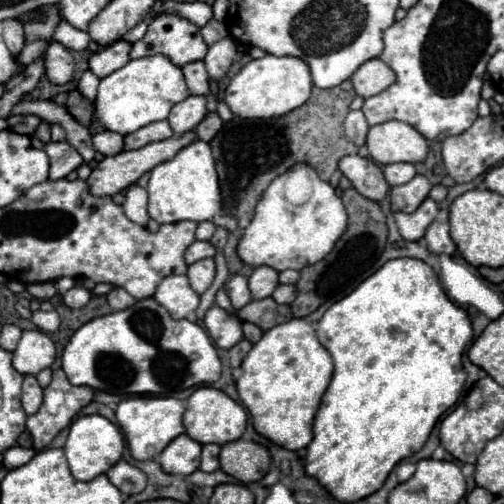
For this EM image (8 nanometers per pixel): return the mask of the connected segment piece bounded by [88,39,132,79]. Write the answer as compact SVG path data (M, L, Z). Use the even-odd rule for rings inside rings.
M124 39L118 41L118 43L112 43L108 47L104 47L102 51L98 51L98 53L94 53L90 57L90 61L88 61L90 71L94 75L98 75L100 79L106 77L106 75L110 75L110 73L114 73L116 69L124 67L130 61L130 57L128 57L130 47L132 47L132 43L128 43Z

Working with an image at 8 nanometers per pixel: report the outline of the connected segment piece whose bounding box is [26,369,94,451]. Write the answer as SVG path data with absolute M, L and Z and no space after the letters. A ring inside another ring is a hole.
M62 369L54 371L54 377L48 387L43 390L43 402L38 413L30 415L26 421L26 429L32 435L34 441L34 449L42 451L44 447L48 447L52 443L52 439L72 423L72 419L76 417L76 413L86 407L94 397L94 391L90 387L74 387L68 379L66 373Z

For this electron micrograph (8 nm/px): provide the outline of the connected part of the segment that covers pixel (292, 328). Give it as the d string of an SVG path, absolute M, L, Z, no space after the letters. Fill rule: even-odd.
M290 319L266 331L242 361L236 381L240 402L252 417L254 429L284 449L308 447L312 421L332 379L332 369L332 357L320 345L308 319Z

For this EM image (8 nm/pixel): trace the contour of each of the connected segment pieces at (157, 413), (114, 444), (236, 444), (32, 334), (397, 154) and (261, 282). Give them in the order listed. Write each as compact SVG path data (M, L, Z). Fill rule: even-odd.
M133 395L130 399L122 401L116 409L118 425L122 427L130 453L136 461L148 461L158 457L172 439L182 435L184 433L182 415L184 415L184 405L174 396Z
M82 415L70 425L70 433L64 445L64 453L68 457L68 467L74 479L90 481L102 473L106 473L116 461L120 461L124 451L124 437L120 429L102 415Z
M232 441L222 445L220 467L240 483L260 481L270 469L270 453L254 441Z
M24 331L14 351L14 369L22 375L38 375L56 359L56 345L44 331Z
M386 121L372 125L366 137L370 157L378 165L388 163L418 163L428 155L426 139L408 123Z
M258 267L250 275L248 283L250 283L250 291L252 291L254 299L270 297L274 293L274 289L280 285L278 283L278 271L274 271L272 267Z

